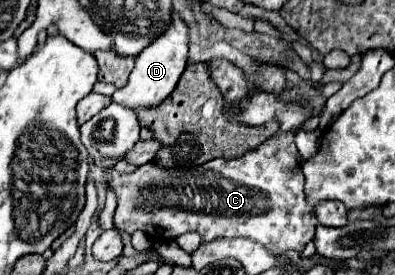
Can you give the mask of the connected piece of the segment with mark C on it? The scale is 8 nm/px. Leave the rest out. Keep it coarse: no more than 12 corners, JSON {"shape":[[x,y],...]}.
{"shape":[[293,133],[189,169],[111,169],[115,227],[299,253],[317,219]]}

